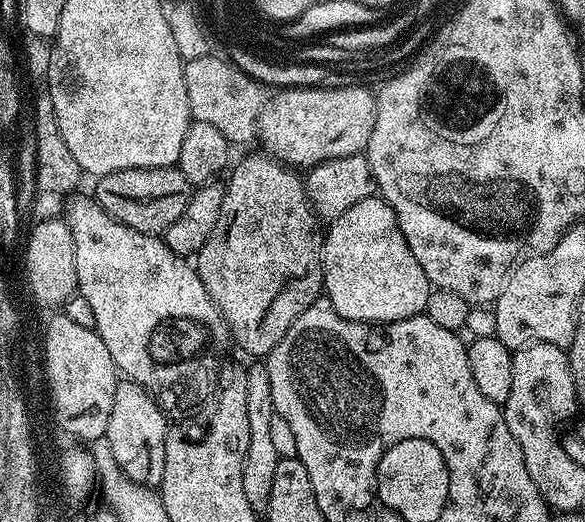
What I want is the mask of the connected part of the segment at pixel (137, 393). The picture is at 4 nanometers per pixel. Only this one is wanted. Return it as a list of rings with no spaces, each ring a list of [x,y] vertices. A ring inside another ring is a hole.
[[[129,379],[119,380],[112,403],[112,415],[106,428],[106,438],[112,447],[113,458],[134,482],[155,488],[164,473],[164,443],[168,420],[153,394]]]

